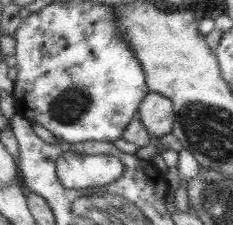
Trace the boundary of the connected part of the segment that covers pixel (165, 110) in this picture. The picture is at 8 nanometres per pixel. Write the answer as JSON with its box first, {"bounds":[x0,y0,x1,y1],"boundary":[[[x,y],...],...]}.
{"bounds":[136,91,174,137],"boundary":[[[147,91],[138,106],[136,118],[149,137],[171,133],[171,127],[174,125],[171,101],[159,93]]]}

